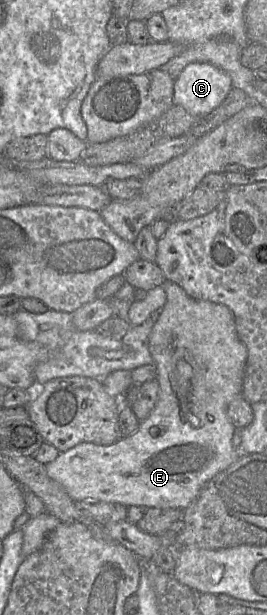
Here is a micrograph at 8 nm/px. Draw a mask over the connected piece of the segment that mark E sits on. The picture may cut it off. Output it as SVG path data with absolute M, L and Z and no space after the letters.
M164 280L163 288L166 291L167 300L162 309L155 314L156 321L149 335L149 351L156 366L156 379L159 383L159 392L156 405L147 419L140 421L138 430L127 438L119 439L111 445L96 445L93 443L80 443L66 452L59 452L59 456L45 465L48 476L63 486L69 497L74 502L79 501L103 501L108 503L120 503L125 507L140 506L148 508L170 509L177 508L184 510L198 497L201 489L215 475L226 470L241 455L233 447L232 438L235 427L227 416L229 403L242 396L243 379L247 361L247 347L240 340L235 319L232 311L223 304L198 300L189 296L180 286L174 282Z

